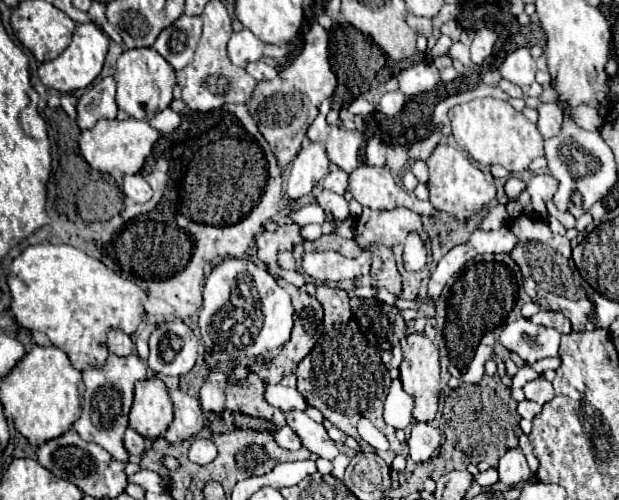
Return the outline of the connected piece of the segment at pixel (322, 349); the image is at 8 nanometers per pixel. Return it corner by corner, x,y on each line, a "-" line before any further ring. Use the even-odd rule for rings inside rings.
319,285
317,287
317,301
325,309
323,325
325,331
313,351
299,363
297,369
297,391
305,397
307,405
319,409
325,419
329,419
337,429
341,429
345,435
351,435
359,441
361,451
373,451
357,433
357,421
359,417
367,417
379,431
385,433
389,439
389,451
385,453
387,465
397,455
407,457
407,443
401,443
395,437
395,429
383,421
383,403
387,397
387,389
391,385
391,377
387,367
381,361
381,355
369,355
367,353
367,339
359,331
351,307
349,307
349,295
345,289

